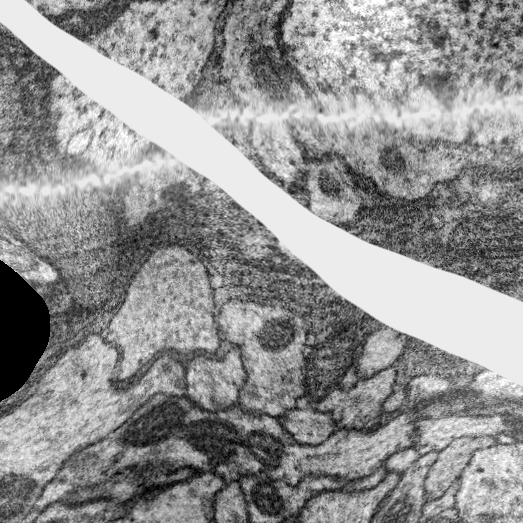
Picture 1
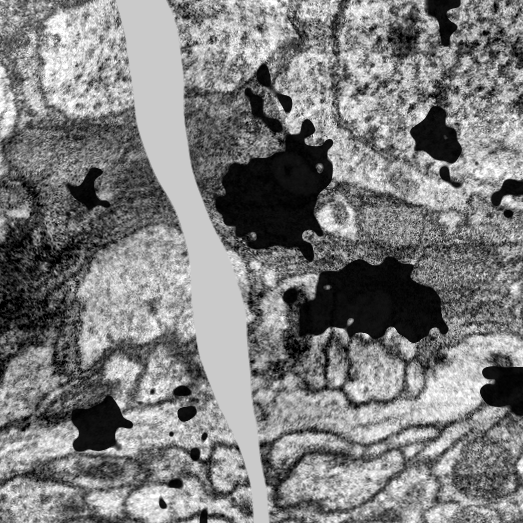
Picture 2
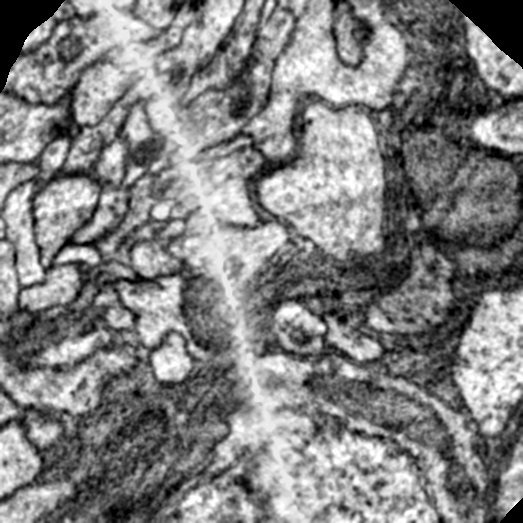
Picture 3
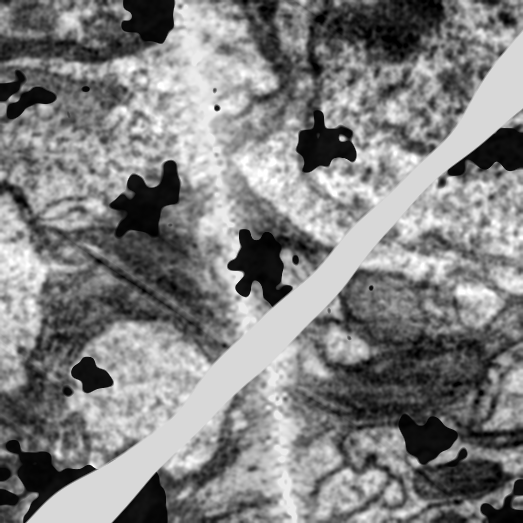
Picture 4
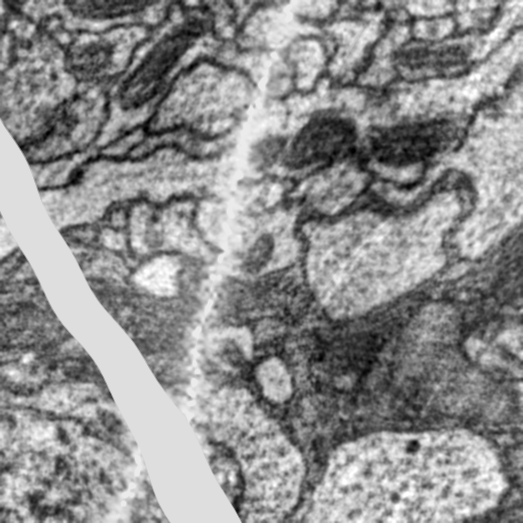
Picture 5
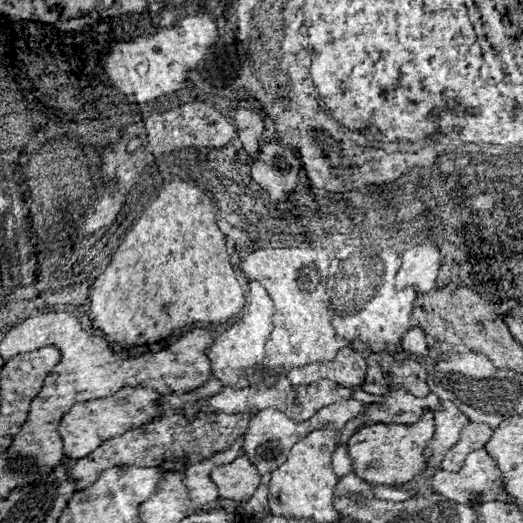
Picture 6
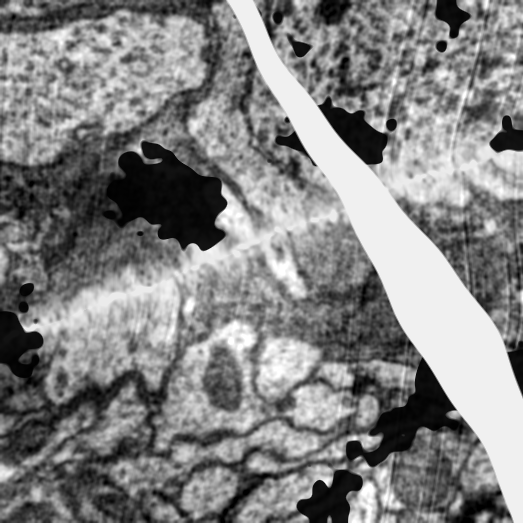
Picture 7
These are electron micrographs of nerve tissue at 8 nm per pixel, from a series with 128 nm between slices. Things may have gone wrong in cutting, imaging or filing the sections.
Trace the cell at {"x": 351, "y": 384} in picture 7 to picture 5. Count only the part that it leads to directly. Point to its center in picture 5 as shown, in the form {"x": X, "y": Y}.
{"x": 115, "y": 239}

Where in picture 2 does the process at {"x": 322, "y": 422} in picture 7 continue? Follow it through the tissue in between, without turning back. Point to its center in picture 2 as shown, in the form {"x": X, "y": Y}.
{"x": 371, "y": 371}

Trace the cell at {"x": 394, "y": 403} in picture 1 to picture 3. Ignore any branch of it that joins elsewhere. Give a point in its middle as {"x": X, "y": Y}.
{"x": 117, "y": 318}

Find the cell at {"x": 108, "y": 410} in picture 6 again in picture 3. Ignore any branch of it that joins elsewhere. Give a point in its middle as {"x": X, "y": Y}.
{"x": 212, "y": 117}

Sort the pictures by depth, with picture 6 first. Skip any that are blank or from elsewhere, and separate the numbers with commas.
6, 3, 1, 5, 2, 7, 4

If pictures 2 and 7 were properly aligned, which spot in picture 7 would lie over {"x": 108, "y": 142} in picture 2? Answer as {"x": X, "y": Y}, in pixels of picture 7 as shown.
{"x": 60, "y": 172}

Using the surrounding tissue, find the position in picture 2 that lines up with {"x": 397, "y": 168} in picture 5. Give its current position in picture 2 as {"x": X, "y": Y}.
{"x": 128, "y": 367}

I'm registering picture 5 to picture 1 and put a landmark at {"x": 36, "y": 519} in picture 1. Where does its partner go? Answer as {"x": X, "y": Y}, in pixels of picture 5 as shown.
{"x": 492, "y": 62}

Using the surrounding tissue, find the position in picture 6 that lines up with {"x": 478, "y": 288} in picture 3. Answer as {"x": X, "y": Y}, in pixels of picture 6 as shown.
{"x": 129, "y": 120}

